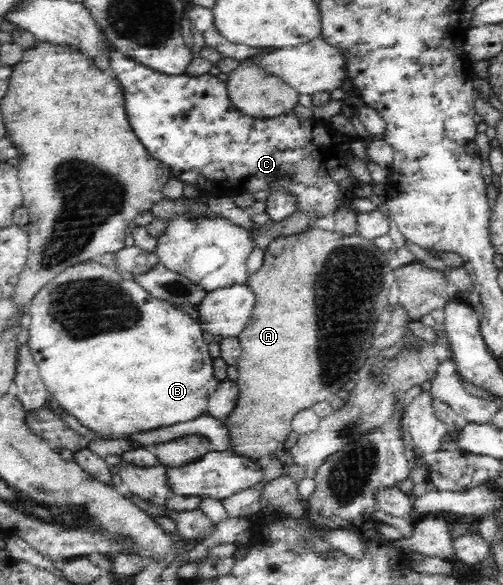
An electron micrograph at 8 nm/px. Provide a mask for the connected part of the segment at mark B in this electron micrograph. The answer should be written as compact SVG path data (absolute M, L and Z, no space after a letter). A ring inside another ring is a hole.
M99 259L80 262L60 272L35 294L27 312L31 317L31 324L27 330L27 343L44 386L47 388L49 398L59 403L83 427L87 427L89 431L100 436L100 439L121 439L137 432L155 430L161 426L172 426L187 422L187 420L195 420L194 418L199 418L205 414L205 410L208 409L209 398L220 384L220 381L215 378L214 360L207 349L207 342L203 337L204 330L198 322L198 317L174 304L155 298L134 280L122 279L116 271L103 265Z

